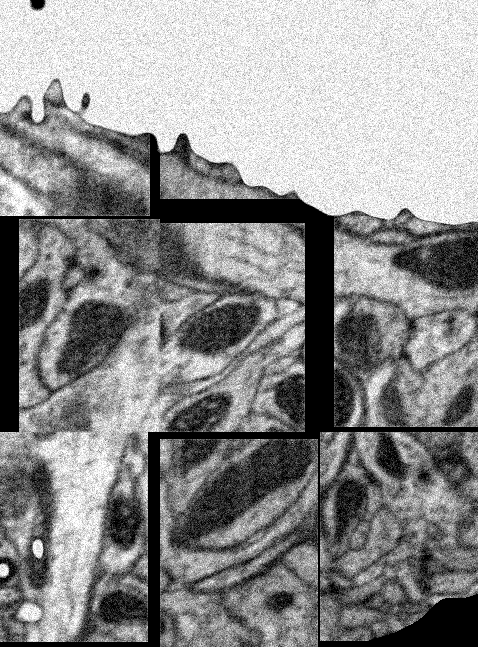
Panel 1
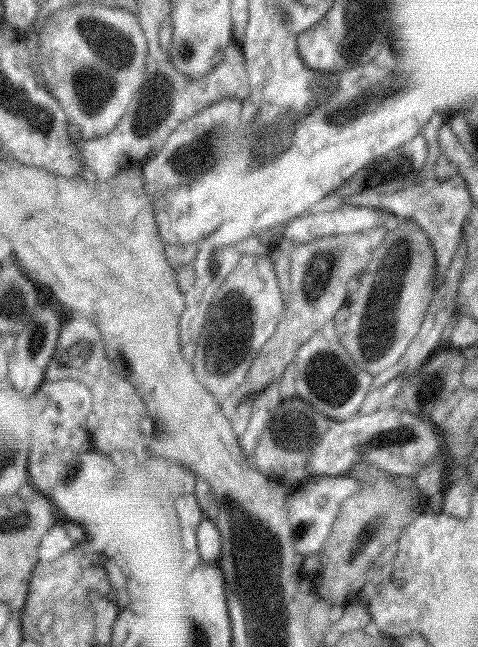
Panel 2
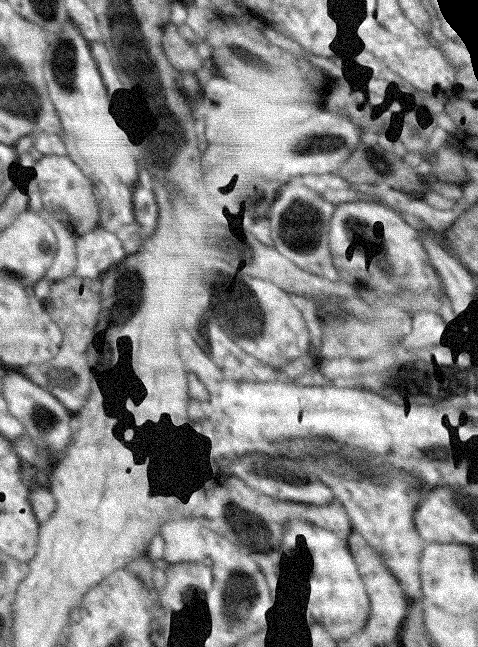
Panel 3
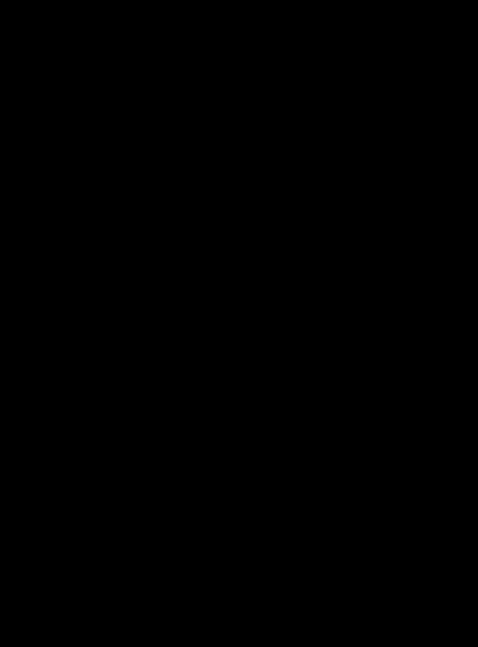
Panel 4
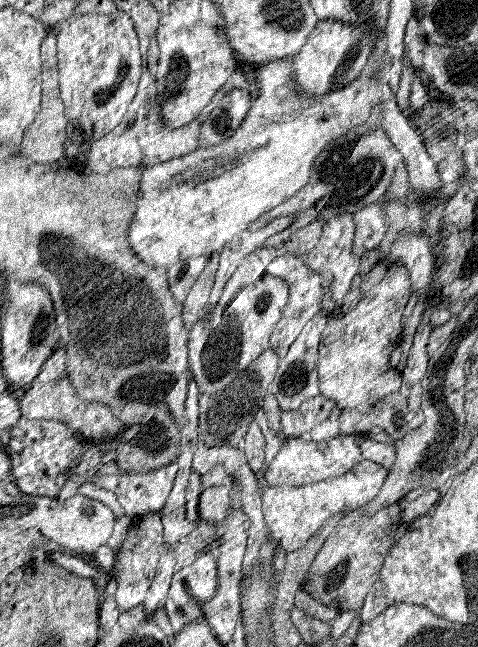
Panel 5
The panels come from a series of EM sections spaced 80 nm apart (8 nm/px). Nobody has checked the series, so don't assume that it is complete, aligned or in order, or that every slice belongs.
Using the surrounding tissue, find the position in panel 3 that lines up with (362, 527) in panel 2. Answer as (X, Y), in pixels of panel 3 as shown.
(269, 77)

